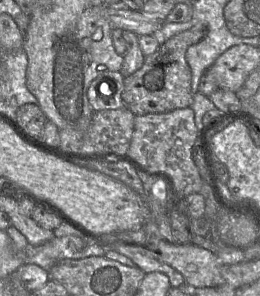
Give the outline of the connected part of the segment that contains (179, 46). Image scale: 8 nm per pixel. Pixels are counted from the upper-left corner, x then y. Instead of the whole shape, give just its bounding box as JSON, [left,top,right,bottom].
[122,25,206,116]

